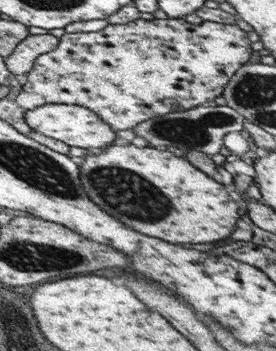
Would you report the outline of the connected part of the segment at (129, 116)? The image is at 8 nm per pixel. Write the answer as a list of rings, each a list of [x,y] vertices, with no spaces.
[[[170,17],[168,19],[155,18],[152,20],[138,18],[127,24],[109,24],[98,32],[65,33],[59,38],[58,46],[52,52],[46,52],[46,54],[38,56],[32,70],[23,77],[21,87],[24,92],[38,94],[50,104],[73,104],[86,108],[94,112],[94,114],[98,114],[114,130],[133,130],[135,126],[138,126],[138,124],[145,120],[150,120],[154,116],[186,111],[195,108],[195,106],[207,104],[214,100],[216,96],[221,96],[224,87],[230,82],[234,73],[243,64],[249,62],[248,59],[250,54],[252,54],[250,43],[247,32],[236,24],[202,21],[200,24],[194,25],[184,19],[171,19]]]

